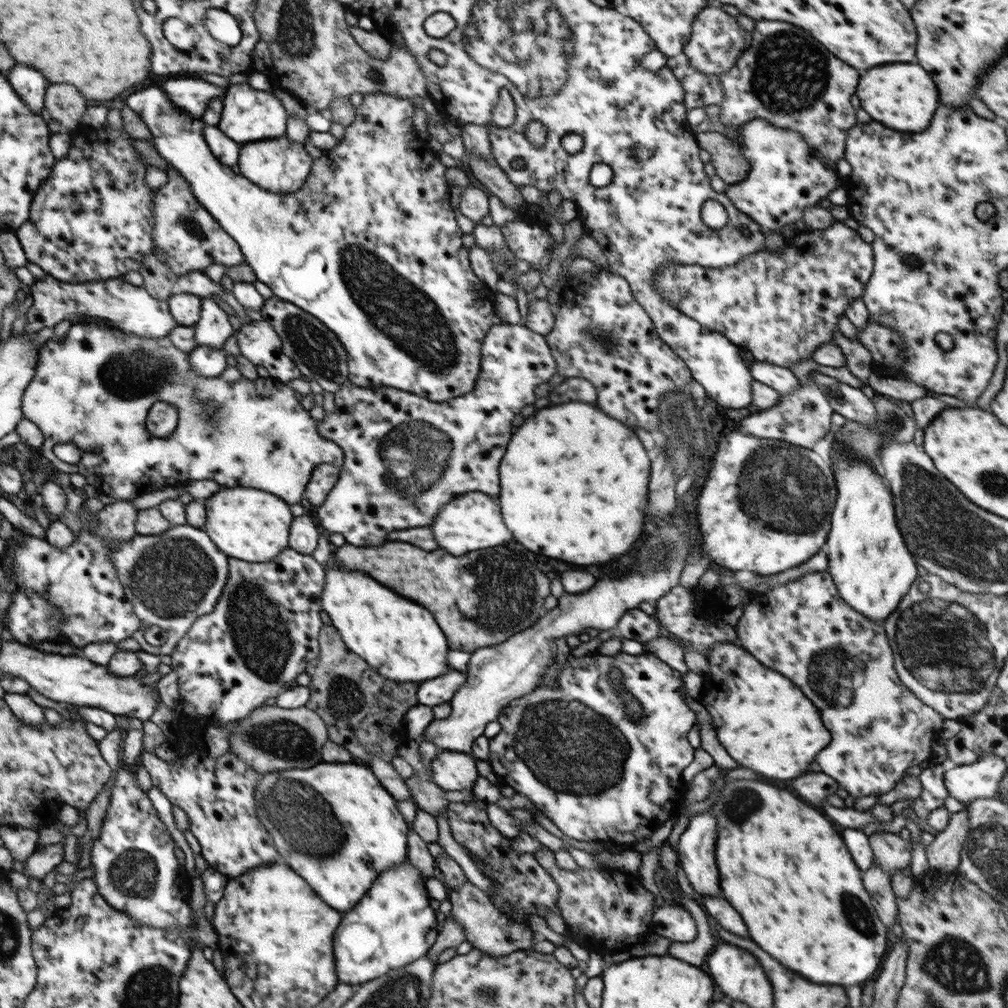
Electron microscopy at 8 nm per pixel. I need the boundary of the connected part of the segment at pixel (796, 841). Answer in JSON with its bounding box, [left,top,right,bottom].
[712,780,892,986]

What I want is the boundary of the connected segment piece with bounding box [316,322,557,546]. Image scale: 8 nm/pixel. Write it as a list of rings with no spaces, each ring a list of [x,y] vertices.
[[[494,324],[488,330],[482,347],[480,372],[474,388],[446,402],[428,402],[406,390],[388,386],[360,388],[346,381],[335,392],[335,408],[316,422],[318,433],[343,450],[339,480],[316,516],[326,533],[338,532],[354,546],[382,546],[390,532],[430,526],[440,508],[452,498],[466,493],[484,493],[498,498],[499,466],[514,427],[512,420],[524,406],[537,399],[534,390],[542,382],[556,381],[556,359],[544,336],[524,325]]]

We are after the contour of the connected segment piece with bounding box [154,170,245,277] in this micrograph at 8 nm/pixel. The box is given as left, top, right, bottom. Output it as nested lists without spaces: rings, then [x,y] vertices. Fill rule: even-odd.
[[[168,170],[168,182],[156,189],[155,200],[155,248],[164,249],[161,257],[179,277],[200,270],[204,272],[213,264],[232,267],[245,264],[245,255],[239,245],[221,227],[206,207],[198,202],[190,190],[189,182],[178,172],[173,177]]]

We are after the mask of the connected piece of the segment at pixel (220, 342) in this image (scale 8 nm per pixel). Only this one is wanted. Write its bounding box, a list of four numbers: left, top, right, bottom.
[194,297,235,350]

